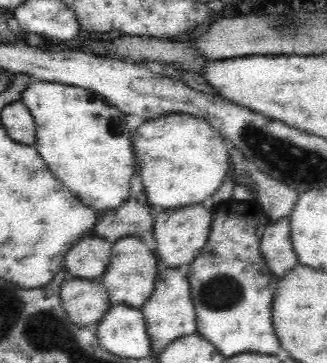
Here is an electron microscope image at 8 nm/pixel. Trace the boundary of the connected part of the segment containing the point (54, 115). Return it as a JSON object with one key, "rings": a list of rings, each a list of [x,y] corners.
{"rings":[[[33,79],[20,93],[20,101],[30,110],[36,126],[37,147],[55,178],[71,190],[83,204],[97,210],[98,214],[117,212],[130,197],[129,180],[135,174],[135,158],[132,150],[132,132],[125,121],[126,114],[92,90],[77,86]]]}

